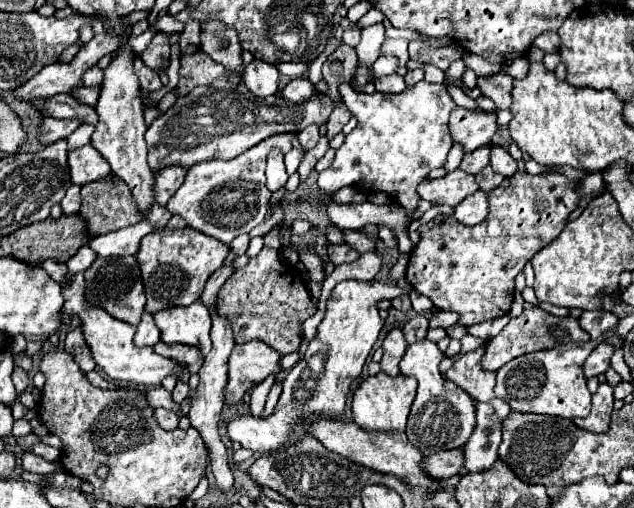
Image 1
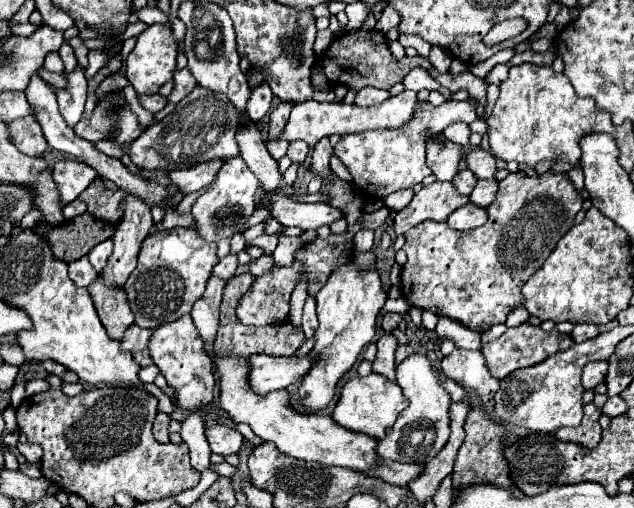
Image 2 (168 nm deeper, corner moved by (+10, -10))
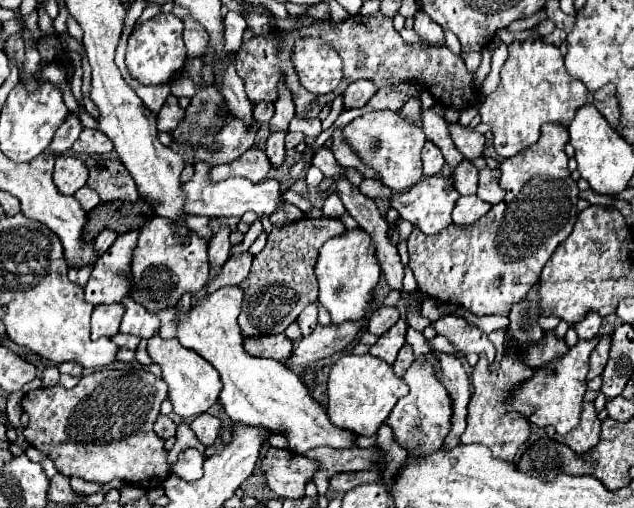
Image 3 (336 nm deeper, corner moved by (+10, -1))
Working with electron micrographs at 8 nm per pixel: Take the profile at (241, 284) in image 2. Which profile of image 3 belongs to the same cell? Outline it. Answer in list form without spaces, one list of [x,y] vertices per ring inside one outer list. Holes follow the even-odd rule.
[[[269,335],[269,337],[245,339],[245,351],[253,357],[269,357],[285,363],[285,359],[293,351],[293,345],[285,335]]]

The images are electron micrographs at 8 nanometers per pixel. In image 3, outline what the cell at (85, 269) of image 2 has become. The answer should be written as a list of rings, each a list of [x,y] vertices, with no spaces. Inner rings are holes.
[[[83,267],[83,269],[69,269],[69,279],[81,287],[85,287],[87,279],[91,275],[91,269],[89,267]]]

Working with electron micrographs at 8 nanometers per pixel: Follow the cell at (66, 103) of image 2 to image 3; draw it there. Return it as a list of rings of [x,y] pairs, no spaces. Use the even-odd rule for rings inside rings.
[[[71,113],[67,117],[67,121],[53,135],[53,143],[49,145],[49,153],[51,155],[63,155],[63,153],[67,153],[71,149],[71,145],[75,143],[75,139],[79,137],[81,129],[83,129],[81,121]]]

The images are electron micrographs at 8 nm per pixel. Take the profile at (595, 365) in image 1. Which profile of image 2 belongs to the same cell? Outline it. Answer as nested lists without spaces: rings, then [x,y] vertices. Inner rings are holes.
[[[589,362],[589,364],[585,364],[583,376],[581,376],[583,388],[585,390],[595,388],[599,382],[605,380],[605,376],[607,376],[607,362]]]

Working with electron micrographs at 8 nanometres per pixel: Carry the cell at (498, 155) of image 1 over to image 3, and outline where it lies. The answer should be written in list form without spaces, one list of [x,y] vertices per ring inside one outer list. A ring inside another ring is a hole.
[[[449,123],[449,133],[453,143],[457,145],[457,149],[465,155],[465,159],[473,159],[473,157],[481,157],[483,149],[485,149],[485,137],[483,133],[471,131],[459,123]]]

